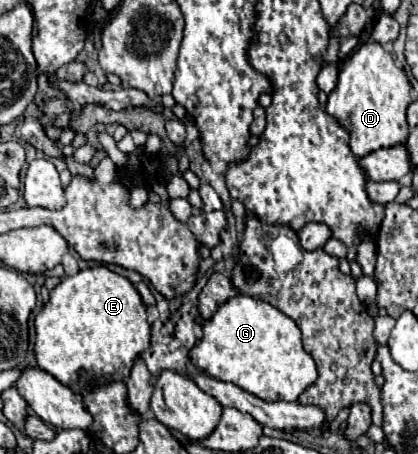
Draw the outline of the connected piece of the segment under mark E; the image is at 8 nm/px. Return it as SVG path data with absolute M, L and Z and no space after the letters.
M90 267L90 269L82 269L78 271L76 275L72 277L62 277L62 281L50 291L50 301L44 305L44 309L40 311L40 315L36 317L36 345L34 345L34 353L36 353L36 361L38 361L38 367L44 369L46 373L50 373L52 377L56 377L60 383L68 385L74 393L86 393L86 391L92 391L94 387L98 387L102 381L120 381L124 379L124 375L120 375L120 369L126 365L126 375L130 375L130 369L134 365L134 359L140 357L140 353L144 349L148 349L150 345L150 323L146 321L146 305L140 297L140 293L136 291L136 287L122 275L110 271L108 267Z

